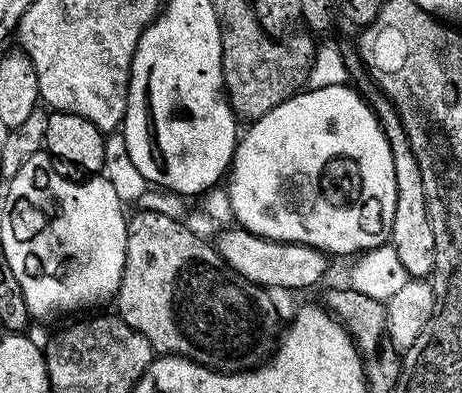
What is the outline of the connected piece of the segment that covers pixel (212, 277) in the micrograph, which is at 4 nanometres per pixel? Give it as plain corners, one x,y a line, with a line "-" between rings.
147,209
135,212
135,217
131,216
126,222
126,254
124,255
124,271
120,279
120,287
116,294
116,302
118,301
117,316
122,318
122,322
128,327
132,327
136,331
140,331
140,335
144,335
144,339
148,339
148,343
152,343
155,354
169,355
172,357
187,357
190,361
196,362
197,365
203,365
209,369
217,369
219,371
245,371
248,369
257,369
269,358
272,350
275,348
276,330
278,325
278,313
274,310
274,301
269,292
263,289
261,285
252,283
248,279
244,279
244,275
240,275
236,271
232,271
232,267
228,267
224,263
224,259
217,251
213,244
210,245
202,237
197,237
188,226
179,218
169,217
168,215
160,215
156,211
148,211

